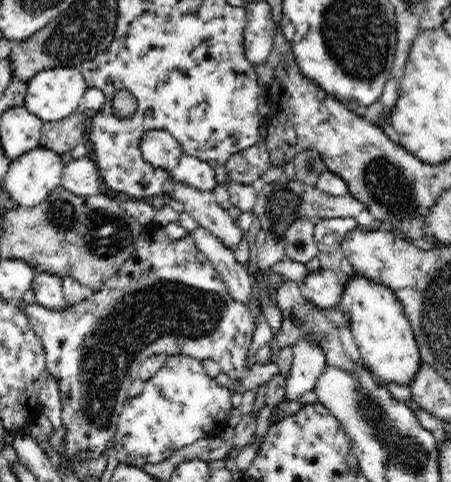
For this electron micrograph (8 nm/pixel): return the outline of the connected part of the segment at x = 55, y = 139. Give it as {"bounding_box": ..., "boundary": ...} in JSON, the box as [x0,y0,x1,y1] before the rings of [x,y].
{"bounding_box":[38,109,88,155],"boundary":[[[80,109],[56,122],[43,122],[38,147],[54,151],[57,155],[70,152],[75,145],[86,141],[88,113]]]}

